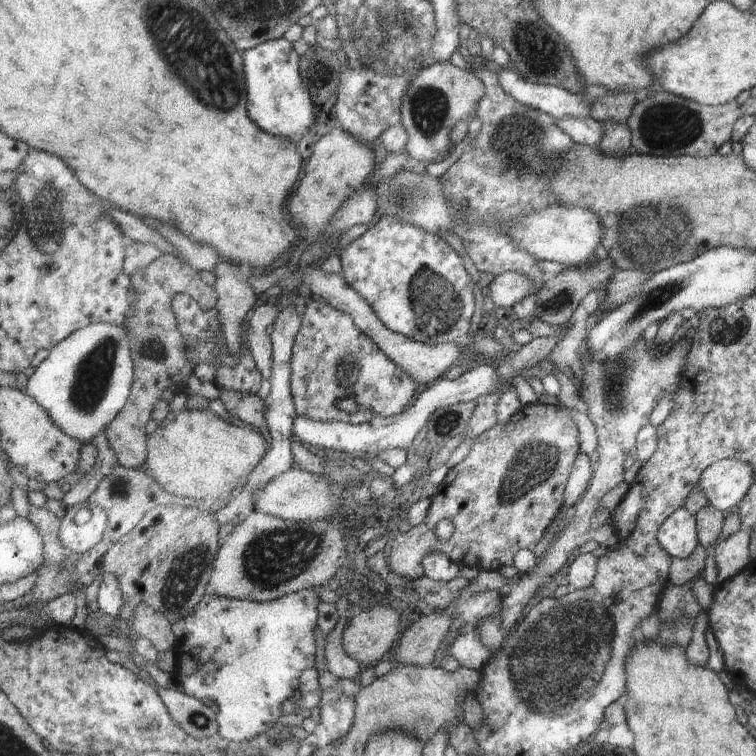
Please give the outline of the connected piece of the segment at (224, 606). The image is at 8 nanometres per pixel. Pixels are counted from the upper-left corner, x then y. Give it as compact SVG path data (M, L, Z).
M307 589L304 591L299 591L298 593L289 593L280 599L272 600L271 602L259 602L249 599L232 599L229 597L216 595L213 592L208 591L204 596L203 600L195 607L195 610L190 612L184 618L184 622L181 624L184 635L180 639L179 643L175 646L174 652L178 656L180 662L179 667L177 667L172 673L173 678L177 684L181 684L181 691L193 696L198 700L210 700L213 701L214 707L217 709L217 718L220 728L219 737L233 743L243 743L246 741L251 741L265 734L269 728L273 728L275 724L278 724L279 718L285 714L287 711L288 703L290 702L293 694L300 691L301 676L309 670L313 669L315 666L315 654L317 654L317 642L315 642L315 630L318 626L319 611L318 606L321 601L317 592L313 589Z

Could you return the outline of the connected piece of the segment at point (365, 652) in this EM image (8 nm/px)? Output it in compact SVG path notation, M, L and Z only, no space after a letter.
M377 603L348 620L342 633L342 647L346 654L356 660L362 668L383 661L389 656L391 647L397 644L395 639L399 637L397 632L401 624L400 614L400 610L394 610L388 604Z

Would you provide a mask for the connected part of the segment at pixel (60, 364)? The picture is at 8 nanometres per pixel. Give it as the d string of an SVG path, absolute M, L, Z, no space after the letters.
M93 323L59 343L30 376L26 393L44 408L53 422L83 444L93 442L129 402L135 365L128 330L123 325Z

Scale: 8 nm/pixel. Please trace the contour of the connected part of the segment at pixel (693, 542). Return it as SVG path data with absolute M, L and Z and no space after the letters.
M685 509L674 510L656 532L657 542L671 559L687 558L699 547L694 515Z

